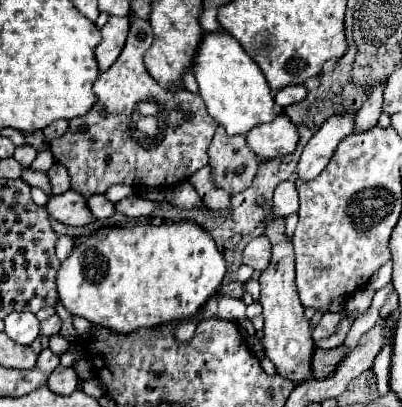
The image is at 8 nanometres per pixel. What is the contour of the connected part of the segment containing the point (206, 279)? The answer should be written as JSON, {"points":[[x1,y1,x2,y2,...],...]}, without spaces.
{"points":[[183,220,183,222,173,222,173,224,139,224,139,226,131,226,131,228,111,228,107,238,97,238,97,236,89,236,85,242,75,244,75,248,71,250,71,254,67,256,67,260,61,264,59,272,57,272,57,290,59,290,59,300,61,304,73,314,73,316,83,316,85,320,89,320,95,326,103,326,109,330,115,330,117,334,129,334,137,328,145,328,145,326,159,326,163,322,169,320,185,320,191,318,193,314,197,314,201,310,201,306,213,296,217,294,221,280,225,276,225,258,219,252,215,240,211,238,209,232,205,232,199,224,191,222,191,220]]}

